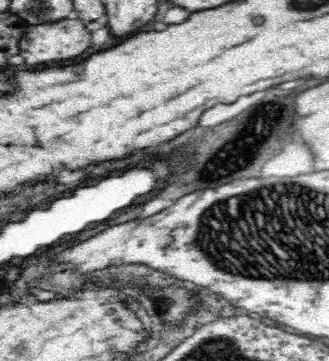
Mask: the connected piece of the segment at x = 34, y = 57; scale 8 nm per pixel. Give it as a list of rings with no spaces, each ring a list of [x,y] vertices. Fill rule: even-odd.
[[[66,17],[60,21],[48,21],[48,23],[38,23],[38,25],[27,24],[18,41],[18,52],[28,65],[40,65],[40,63],[44,65],[48,61],[80,57],[92,41],[91,31],[86,28],[86,24],[83,19]]]

